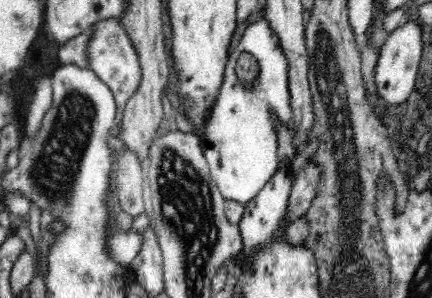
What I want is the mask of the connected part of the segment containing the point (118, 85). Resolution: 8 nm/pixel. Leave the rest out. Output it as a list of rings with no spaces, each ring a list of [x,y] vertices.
[[[101,18],[94,21],[89,27],[85,53],[88,68],[94,71],[95,75],[105,85],[109,86],[115,97],[117,115],[115,115],[114,126],[111,127],[110,131],[114,130],[122,124],[124,106],[133,95],[133,91],[138,88],[140,82],[140,65],[135,48],[117,18]]]

